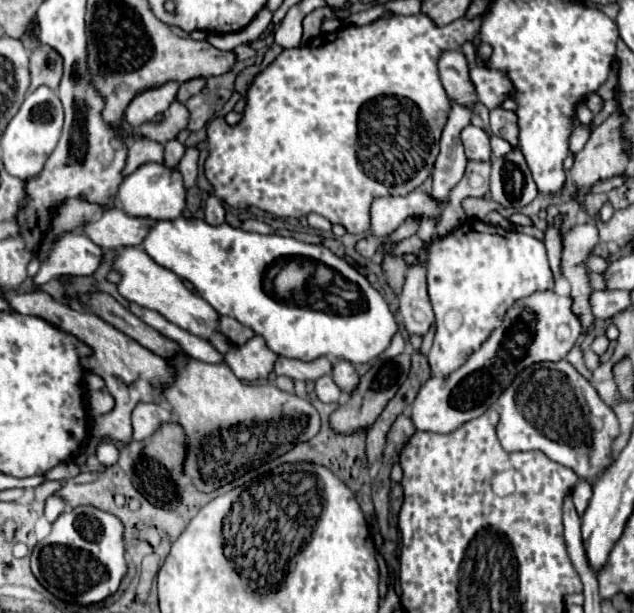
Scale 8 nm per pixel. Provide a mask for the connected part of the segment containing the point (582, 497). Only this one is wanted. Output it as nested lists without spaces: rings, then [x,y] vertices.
[[[581,479],[581,481],[577,483],[577,487],[573,489],[573,503],[575,503],[579,515],[583,515],[583,511],[587,509],[587,503],[589,503],[589,499],[591,499],[591,487],[593,487],[593,485],[591,485],[589,481]]]

